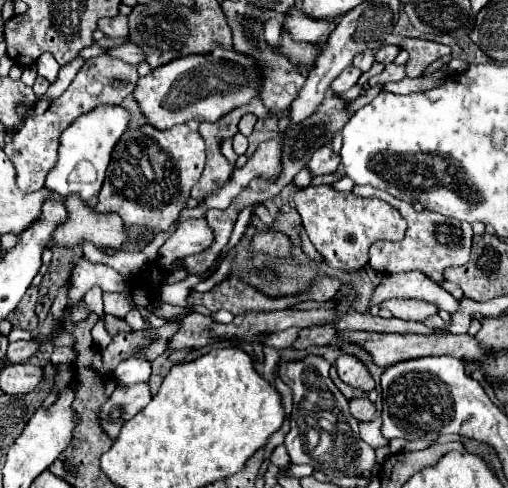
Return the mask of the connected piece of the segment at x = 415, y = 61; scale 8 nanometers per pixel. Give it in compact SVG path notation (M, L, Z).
M403 39L399 43L399 49L409 53L409 61L405 65L407 77L419 77L427 65L451 53L447 45L425 41L425 39Z

